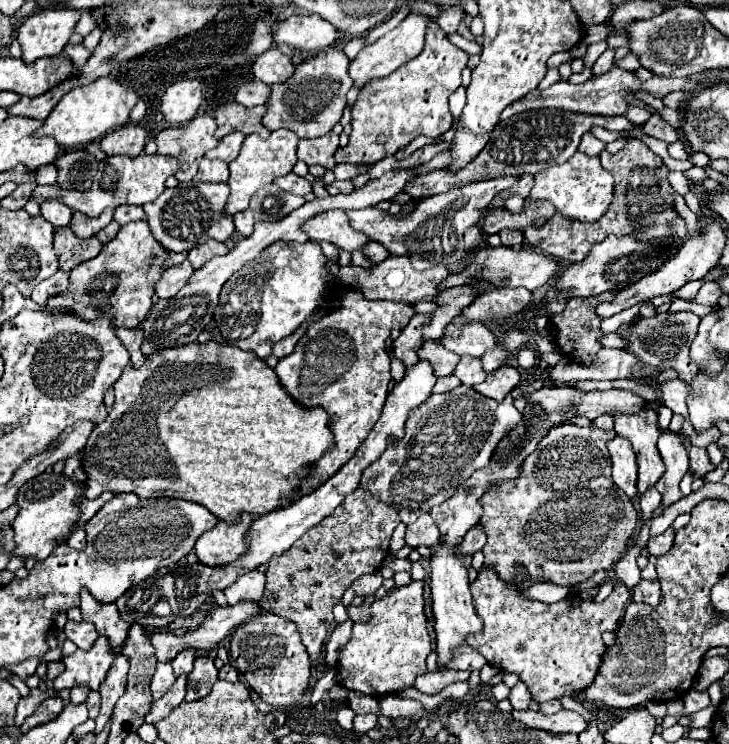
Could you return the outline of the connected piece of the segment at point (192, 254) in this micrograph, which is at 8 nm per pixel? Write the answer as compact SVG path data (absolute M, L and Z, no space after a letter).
M208 240L208 242L192 248L192 250L188 252L188 260L192 262L192 266L194 266L194 270L196 270L196 268L202 268L212 256L222 256L222 254L226 254L226 252L228 252L226 244L220 244L220 242L216 242L216 240Z

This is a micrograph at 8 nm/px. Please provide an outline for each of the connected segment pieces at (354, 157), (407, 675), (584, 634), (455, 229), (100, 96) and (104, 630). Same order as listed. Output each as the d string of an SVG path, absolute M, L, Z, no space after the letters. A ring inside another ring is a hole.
M428 18L426 42L420 56L402 64L384 80L370 82L358 94L356 106L352 108L350 142L336 150L336 162L374 164L386 156L394 156L420 134L438 138L450 130L452 114L448 110L448 96L462 84L460 74L466 68L466 62L468 54L456 48L444 30Z
M410 582L408 586L390 590L382 600L372 604L372 618L366 624L354 624L350 642L340 650L338 660L338 682L348 688L368 696L386 696L402 688L414 686L414 678L426 670L426 656L432 652L428 618L424 614L424 582Z
M482 566L470 590L484 630L470 636L468 644L476 648L488 664L518 674L532 698L540 704L592 684L600 666L600 656L606 650L602 632L614 632L618 628L630 602L630 590L622 582L616 582L612 594L600 604L578 596L574 596L574 600L564 598L556 604L524 600L518 596L520 590L516 582L500 580L486 566Z
M498 178L498 180L482 180L472 182L462 188L452 188L444 194L424 196L412 204L412 210L406 214L390 216L388 212L378 210L376 206L364 210L346 210L352 228L364 232L370 240L380 242L394 256L408 256L416 270L432 268L432 266L448 266L450 270L458 268L458 262L464 260L464 232L478 224L496 192L502 188L510 188L514 178ZM450 262L450 264L446 264Z
M98 78L96 82L88 86L72 88L68 94L62 96L62 100L56 104L56 108L50 112L50 116L44 120L42 128L36 132L38 136L52 136L62 148L76 148L86 146L90 142L102 140L108 132L114 132L116 128L122 128L132 108L138 102L138 94L134 88L120 84L114 78Z
M82 588L80 592L80 610L82 618L92 622L100 636L110 638L110 644L114 648L120 648L128 636L128 622L120 618L120 612L116 604L100 604L92 594Z

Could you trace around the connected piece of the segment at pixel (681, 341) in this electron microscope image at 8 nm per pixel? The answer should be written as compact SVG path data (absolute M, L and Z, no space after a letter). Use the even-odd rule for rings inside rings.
M660 312L654 318L640 318L634 324L624 324L620 328L620 336L628 338L626 350L636 354L640 364L652 364L658 370L668 370L674 368L680 376L680 380L690 382L698 374L698 366L690 358L690 344L698 332L700 318L692 312ZM646 352L646 354L644 354Z

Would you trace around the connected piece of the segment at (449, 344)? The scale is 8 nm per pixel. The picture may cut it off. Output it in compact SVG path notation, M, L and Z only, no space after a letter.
M474 322L474 324L468 324L464 326L462 330L462 336L452 340L452 338L446 338L442 342L448 350L452 350L454 354L458 356L482 356L484 352L496 348L498 344L498 338L492 330L488 330L484 324L480 322Z

